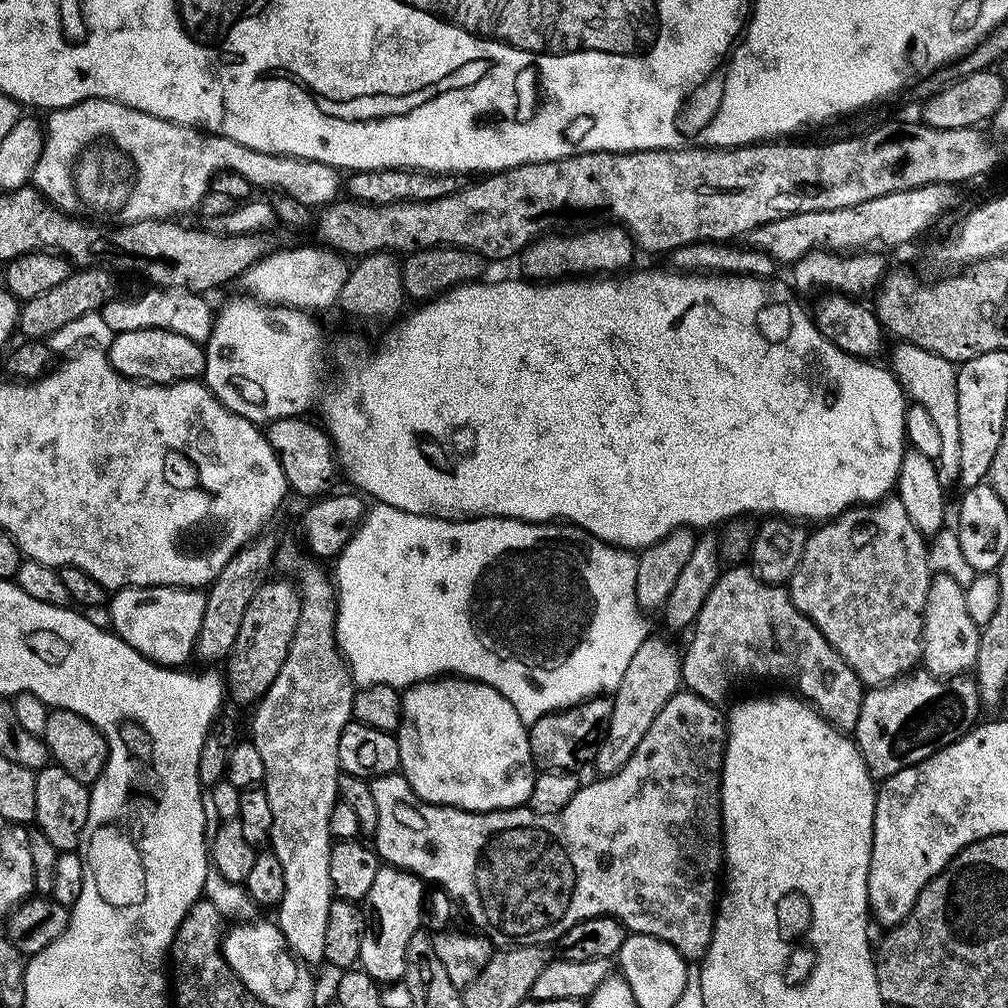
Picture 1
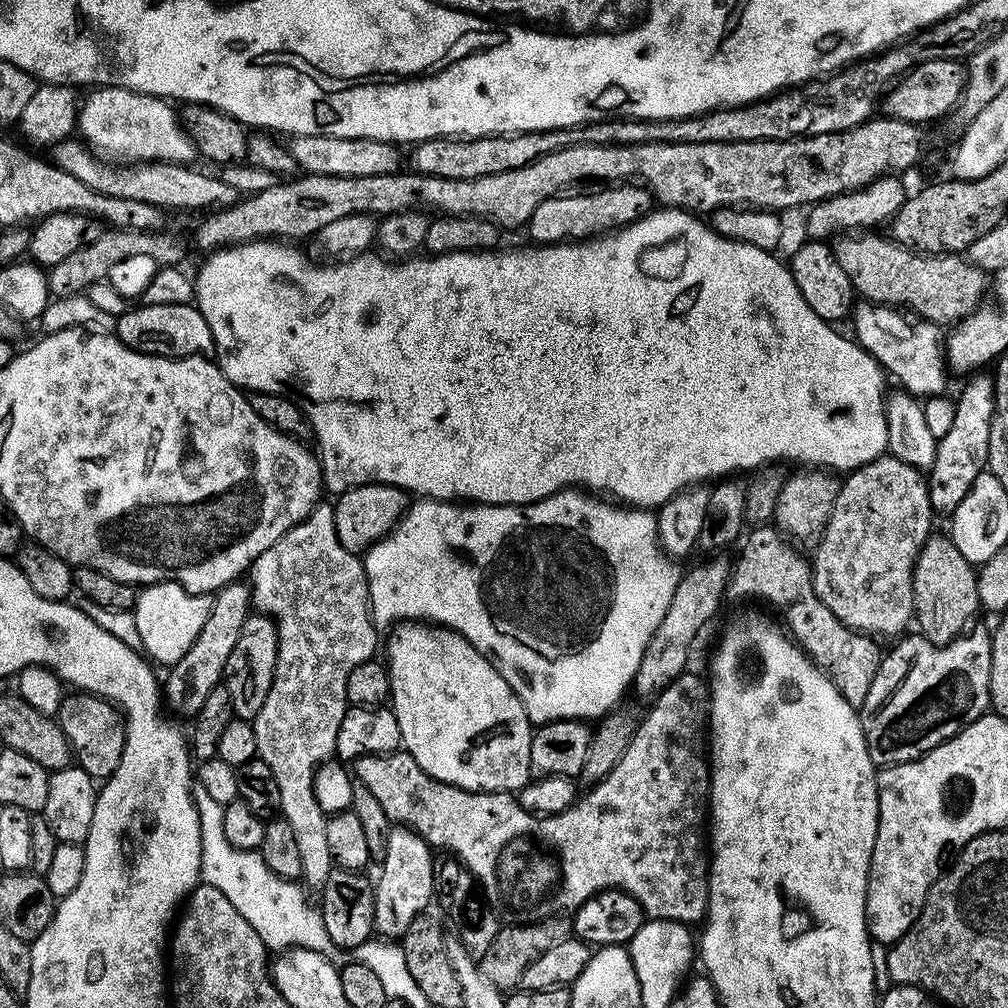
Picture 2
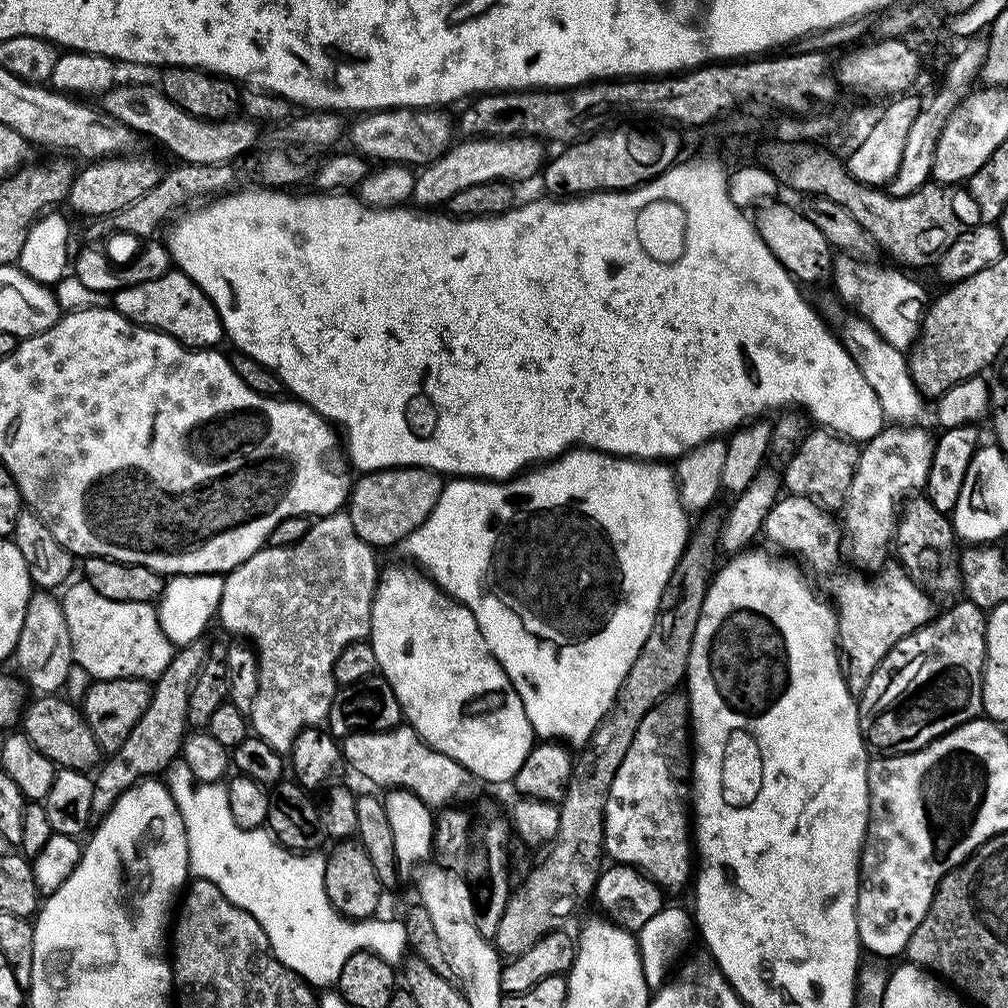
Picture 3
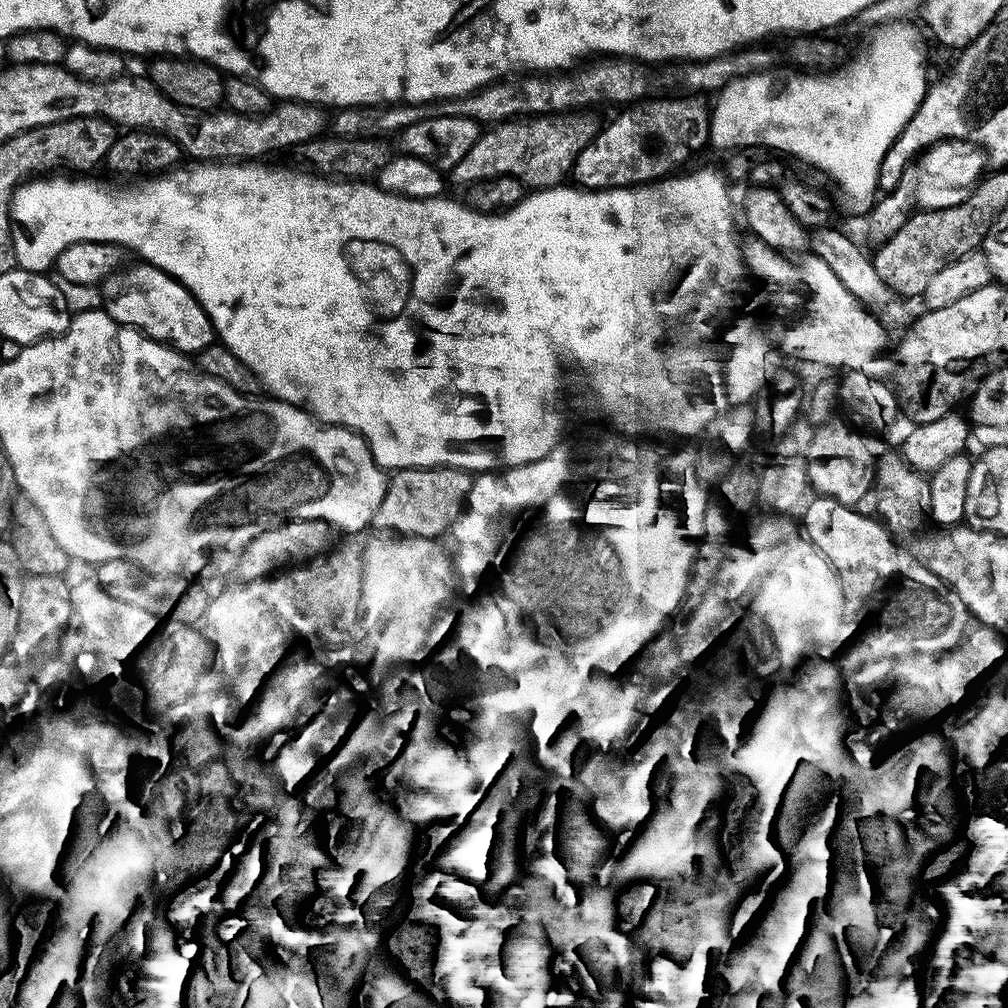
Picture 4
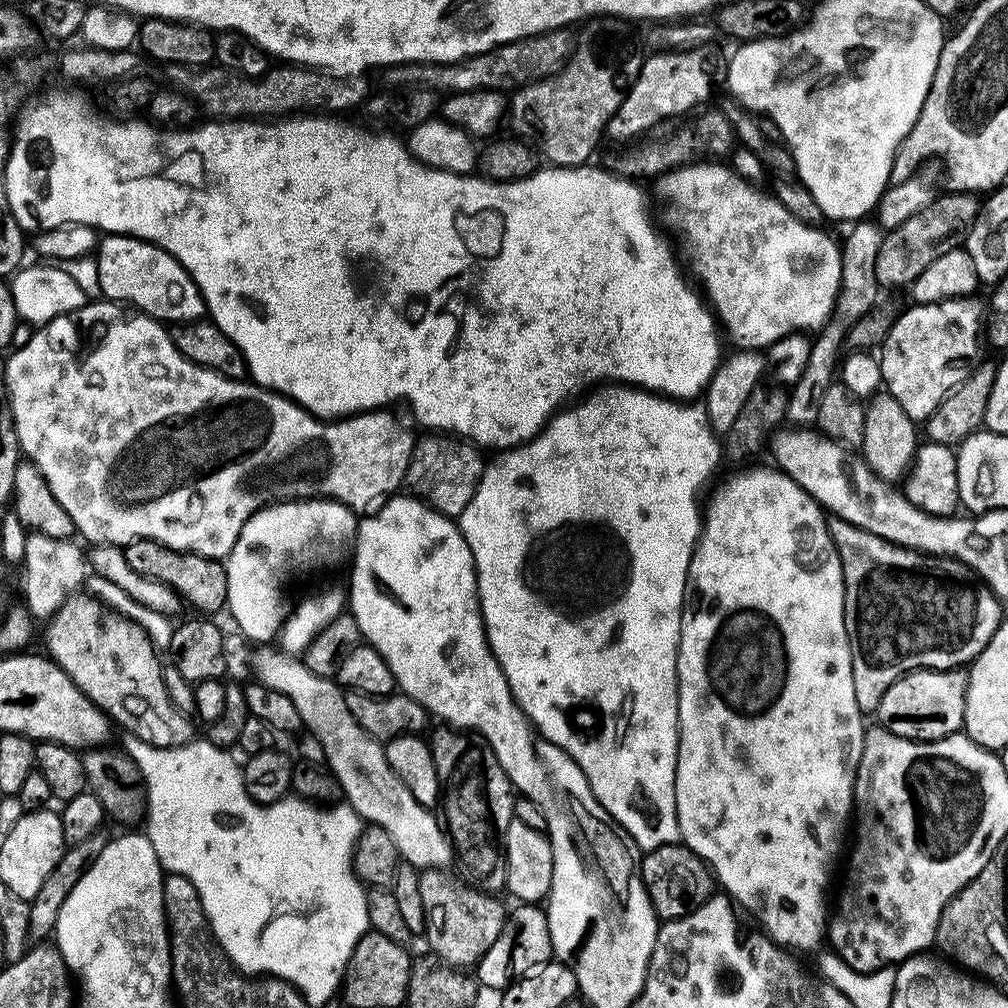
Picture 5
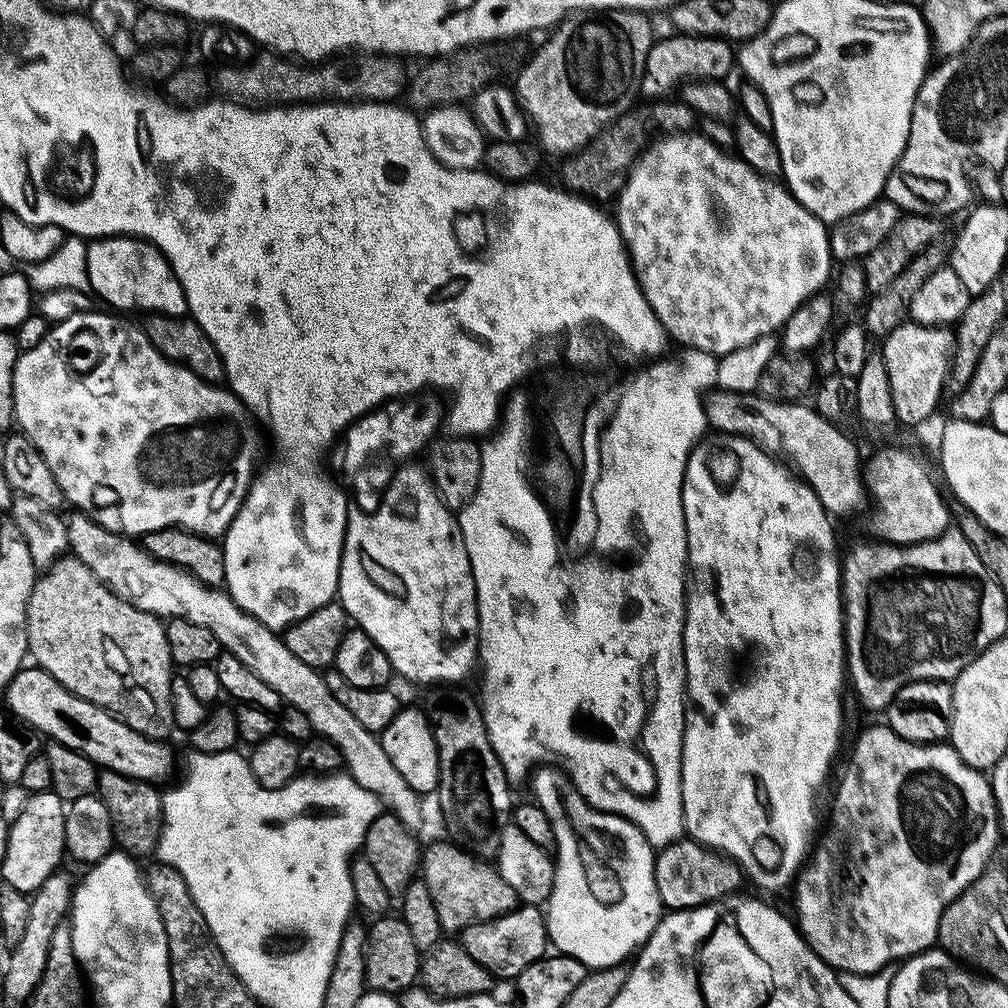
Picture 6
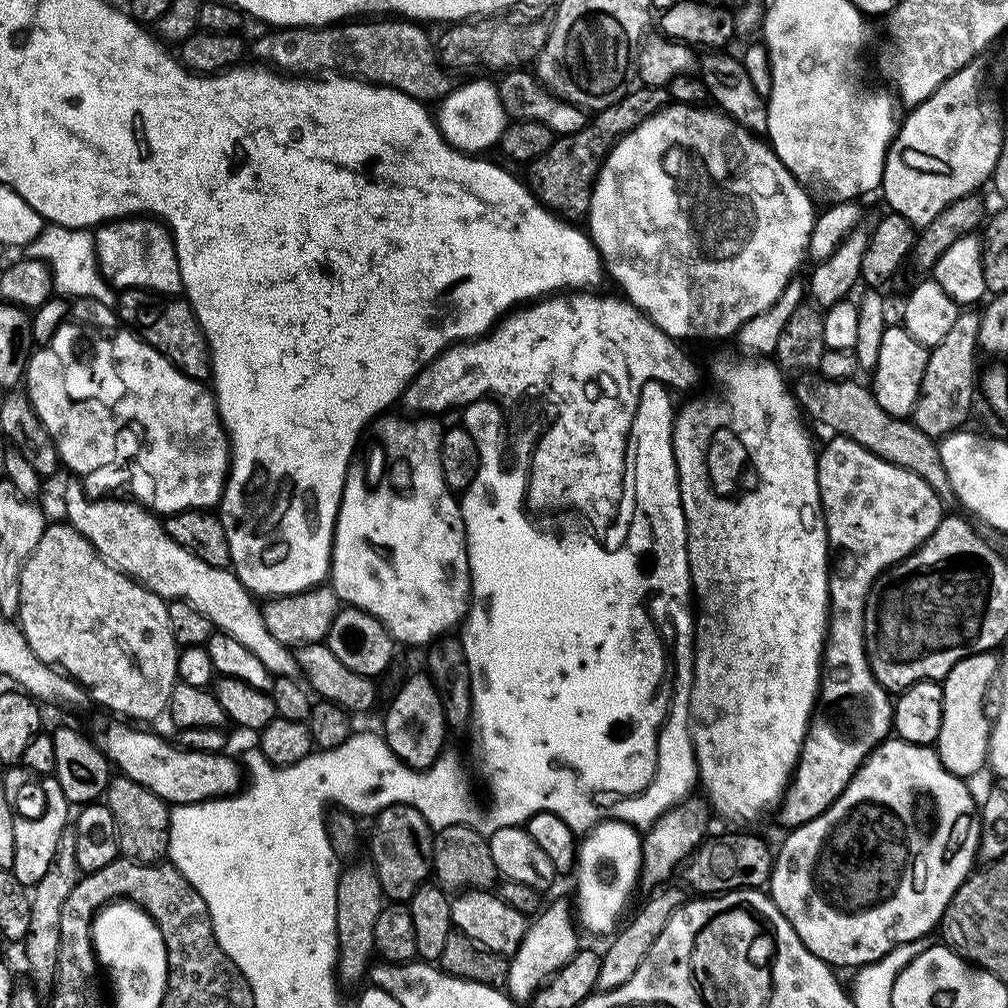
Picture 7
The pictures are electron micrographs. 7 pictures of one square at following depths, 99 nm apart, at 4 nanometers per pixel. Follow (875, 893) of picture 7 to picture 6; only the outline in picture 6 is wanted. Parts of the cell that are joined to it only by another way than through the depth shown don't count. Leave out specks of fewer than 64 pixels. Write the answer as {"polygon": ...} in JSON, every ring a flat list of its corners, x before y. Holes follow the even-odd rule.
{"polygon":[[881,726,881,728,868,728,857,738,856,749,853,750,852,757,848,760,848,769,845,770,844,777,840,780,840,789,837,790,836,801,832,804,832,817,828,820,828,829,825,830,824,837,822,837,822,832,819,839,815,841,808,859,804,861,804,867,796,873,794,881,794,889,796,888,796,916,794,915,794,920,798,925,798,931,800,935,804,937,804,941,812,947,814,954,818,954,818,958,822,958,826,961,826,963,837,973,853,972,859,976,871,976,873,972,881,972,883,968,889,967,893,962,903,962,907,960,909,956,916,956,920,952,927,952,937,943,936,935,938,934,938,922,942,918,945,906,947,906,954,898,958,898,973,882,975,882,976,879,979,878,982,874,982,870,988,864,988,860,992,856,992,853,995,852,998,847,998,841,1001,839,1001,837,999,838,1000,835,1002,835,1002,829,998,823,996,799,992,793,992,785,989,777,985,775,983,771,972,768,968,764,964,764,959,754,952,749,951,743,911,744,909,740,904,740,898,734,894,734,891,728,887,726],[823,872,825,872,827,876,832,876,832,880,820,880,820,876]]}

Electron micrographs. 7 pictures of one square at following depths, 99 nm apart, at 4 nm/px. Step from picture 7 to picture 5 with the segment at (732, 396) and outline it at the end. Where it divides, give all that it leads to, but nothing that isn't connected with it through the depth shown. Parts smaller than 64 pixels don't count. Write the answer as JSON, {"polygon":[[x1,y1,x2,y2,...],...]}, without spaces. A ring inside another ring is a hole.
{"polygon":[[745,467,745,472,736,472,712,497,708,500,708,509,705,507,702,512,702,527,700,538,696,541,696,549,690,562,688,571,688,590,684,598,684,612,680,616,680,645,676,655,676,665,678,666,678,722,680,723,680,741,678,742,678,754,676,755,676,817,680,827,680,840,685,848,689,848,699,860,703,860,708,865,715,883,720,884,729,892,727,895,741,909,757,908,760,916,764,919,764,924,769,928,771,939,777,945,785,949,793,950,797,948,800,952,808,952,811,948,819,949,826,936,826,915,824,916,824,887,828,884,828,867,836,860,836,855,840,852,840,835,844,832,844,827,849,827,850,817,854,812,852,803,852,788,856,784,856,767,862,754,864,745,864,734,866,731,865,717,860,711,858,702,854,698,854,674,852,673,852,655,850,654,850,642,848,641,848,631,844,621,844,575,840,565,840,555,836,549,836,544,832,541,832,535,828,529,826,513,820,504,806,490,798,486,785,472,777,470,775,467,750,468]]}

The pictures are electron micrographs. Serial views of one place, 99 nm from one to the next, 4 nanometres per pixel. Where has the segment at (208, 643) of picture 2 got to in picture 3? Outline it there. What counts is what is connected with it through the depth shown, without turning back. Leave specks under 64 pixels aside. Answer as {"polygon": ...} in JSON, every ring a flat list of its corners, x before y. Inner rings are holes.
{"polygon":[[192,646,179,649,173,655,170,666,160,679,155,681,152,700,148,704,146,714,118,752,109,755,106,766,98,778,95,777,93,813,108,812,123,792,127,792,143,778,153,777,160,770,165,771,179,757,188,730,188,710,192,690,206,662,206,656,203,656,199,648]]}

